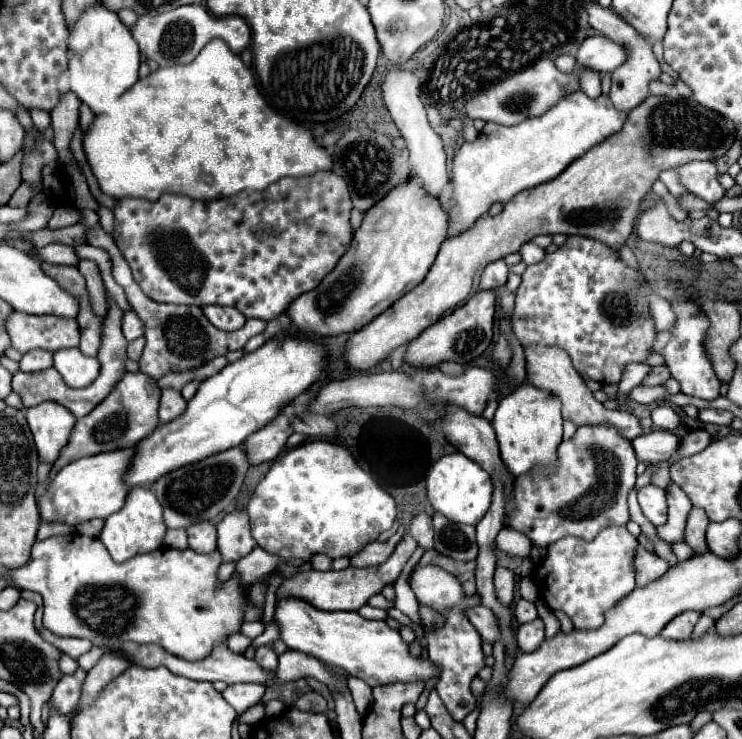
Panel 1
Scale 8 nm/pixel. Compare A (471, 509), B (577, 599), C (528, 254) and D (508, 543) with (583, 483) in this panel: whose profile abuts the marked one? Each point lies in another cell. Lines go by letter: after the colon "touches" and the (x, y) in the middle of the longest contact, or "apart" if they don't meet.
A: apart
B: touches (583, 538)
C: apart
D: touches (521, 532)

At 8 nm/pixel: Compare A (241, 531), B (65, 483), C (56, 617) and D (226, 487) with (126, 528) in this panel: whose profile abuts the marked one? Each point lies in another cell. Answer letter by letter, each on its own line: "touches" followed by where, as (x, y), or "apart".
A: apart
B: touches (120, 507)
C: touches (129, 558)
D: touches (160, 506)

